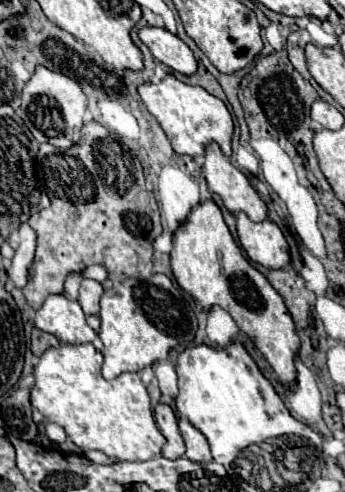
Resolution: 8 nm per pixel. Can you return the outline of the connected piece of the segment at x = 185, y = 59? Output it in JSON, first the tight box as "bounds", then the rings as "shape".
{"bounds":[139,27,197,75],"shape":[[[143,27],[139,29],[139,39],[149,47],[153,57],[177,73],[193,75],[197,71],[197,61],[193,51],[177,35],[165,27]]]}

